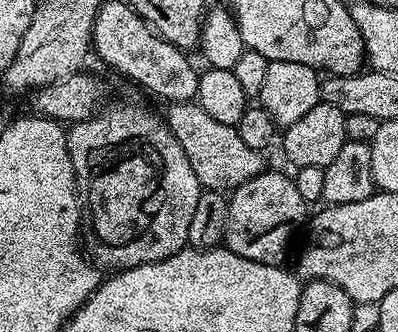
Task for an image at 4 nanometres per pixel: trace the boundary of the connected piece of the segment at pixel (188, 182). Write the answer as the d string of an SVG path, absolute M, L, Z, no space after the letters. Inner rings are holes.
M141 104L109 107L102 107L96 116L76 121L68 129L67 146L81 202L84 251L98 269L120 270L166 260L186 247L187 229L203 189L195 170L191 170L191 162L187 162L187 154L183 154L183 146L175 142L158 113L156 116Z

